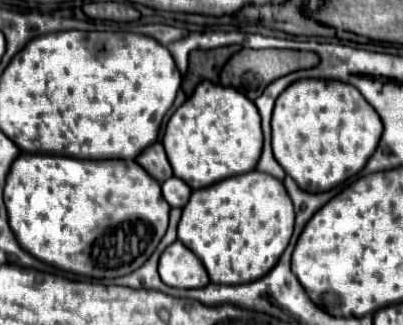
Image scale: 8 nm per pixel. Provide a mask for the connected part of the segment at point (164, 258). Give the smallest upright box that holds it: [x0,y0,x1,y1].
[159,240,209,288]

